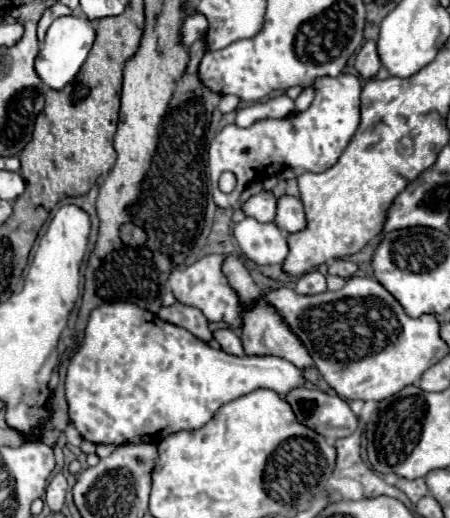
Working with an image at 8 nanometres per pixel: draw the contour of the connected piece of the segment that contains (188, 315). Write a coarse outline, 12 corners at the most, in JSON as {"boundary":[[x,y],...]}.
{"boundary":[[175,302],[157,316],[211,342],[209,322],[197,308]]}

